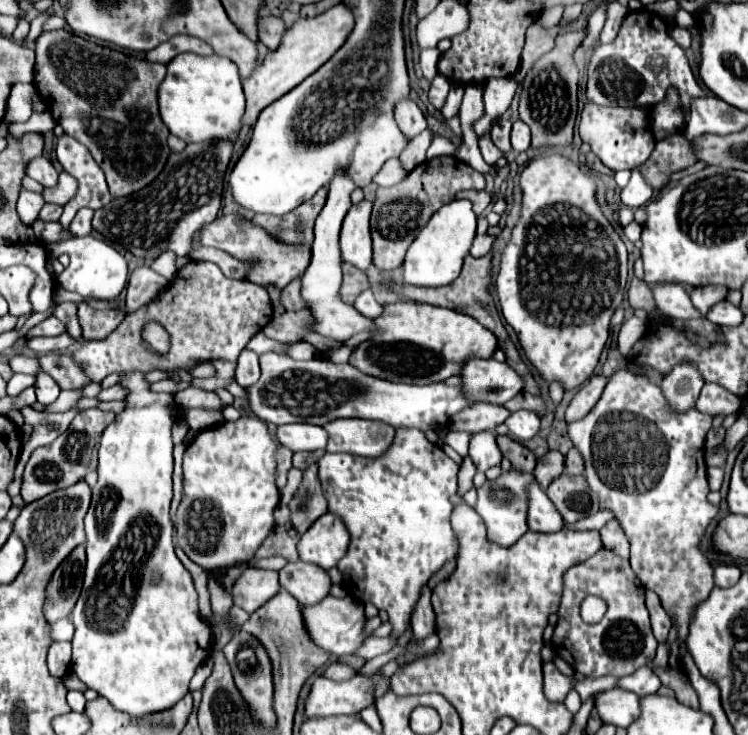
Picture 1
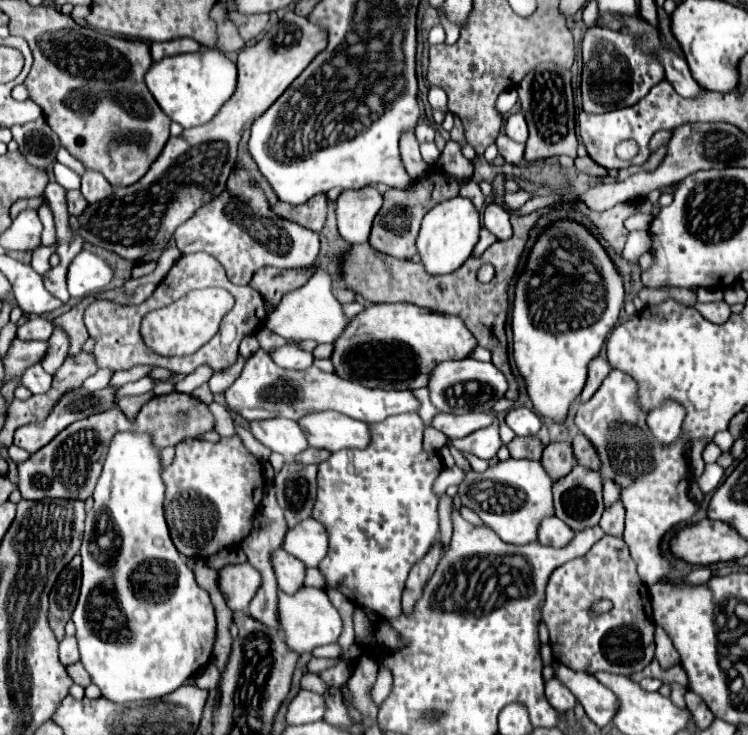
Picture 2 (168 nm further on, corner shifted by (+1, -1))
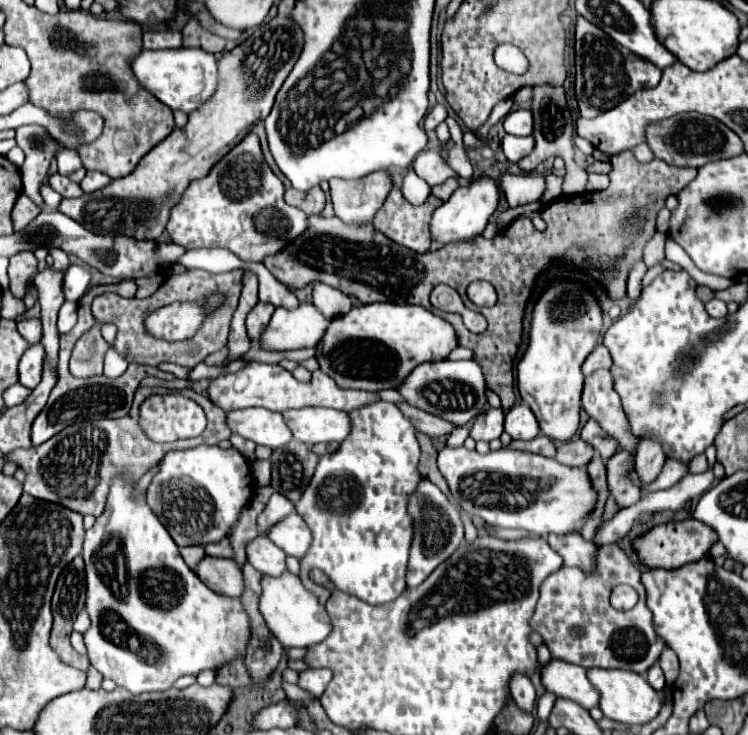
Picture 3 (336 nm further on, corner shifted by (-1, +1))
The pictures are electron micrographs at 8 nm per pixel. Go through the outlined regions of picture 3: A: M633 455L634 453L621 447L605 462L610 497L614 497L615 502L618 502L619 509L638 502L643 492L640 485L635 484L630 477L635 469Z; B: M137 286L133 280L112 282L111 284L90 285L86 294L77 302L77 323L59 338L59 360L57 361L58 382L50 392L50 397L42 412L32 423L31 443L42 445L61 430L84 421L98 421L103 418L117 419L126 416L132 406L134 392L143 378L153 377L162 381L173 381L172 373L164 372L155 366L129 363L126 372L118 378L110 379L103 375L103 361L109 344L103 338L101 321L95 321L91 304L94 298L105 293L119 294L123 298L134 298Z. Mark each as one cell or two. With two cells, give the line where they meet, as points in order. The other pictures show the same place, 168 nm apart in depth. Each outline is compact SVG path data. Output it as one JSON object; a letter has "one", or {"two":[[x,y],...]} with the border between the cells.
{"A":"one","B":{"two":[[95,321],[74,344],[68,369],[74,376],[79,377],[102,375]]}}

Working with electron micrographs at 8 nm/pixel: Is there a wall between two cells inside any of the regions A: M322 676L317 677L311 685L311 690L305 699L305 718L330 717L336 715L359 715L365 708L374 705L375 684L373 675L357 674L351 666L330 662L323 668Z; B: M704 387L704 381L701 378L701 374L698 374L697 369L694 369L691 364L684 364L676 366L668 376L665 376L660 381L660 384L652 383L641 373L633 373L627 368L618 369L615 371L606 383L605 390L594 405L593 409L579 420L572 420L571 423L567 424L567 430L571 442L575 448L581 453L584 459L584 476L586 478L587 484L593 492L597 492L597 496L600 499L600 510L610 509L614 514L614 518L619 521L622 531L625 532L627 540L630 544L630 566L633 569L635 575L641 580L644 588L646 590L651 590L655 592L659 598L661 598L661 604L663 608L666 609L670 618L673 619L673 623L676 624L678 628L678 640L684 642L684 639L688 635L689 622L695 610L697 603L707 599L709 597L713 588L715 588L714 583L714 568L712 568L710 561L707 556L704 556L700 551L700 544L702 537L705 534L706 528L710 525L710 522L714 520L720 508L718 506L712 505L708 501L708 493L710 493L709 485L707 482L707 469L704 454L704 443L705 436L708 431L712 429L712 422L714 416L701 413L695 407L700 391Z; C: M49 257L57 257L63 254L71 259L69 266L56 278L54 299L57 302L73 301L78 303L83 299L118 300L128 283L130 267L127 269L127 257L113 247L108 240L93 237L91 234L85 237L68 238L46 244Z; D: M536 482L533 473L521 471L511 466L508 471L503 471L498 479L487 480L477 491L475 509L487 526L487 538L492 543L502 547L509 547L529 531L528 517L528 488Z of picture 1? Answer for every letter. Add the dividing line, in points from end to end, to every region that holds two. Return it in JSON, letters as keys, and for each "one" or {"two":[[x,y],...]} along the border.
{"A":{"two":[[356,674],[347,680],[340,681],[322,676]]},"B":{"two":[[660,384],[659,390],[664,400],[676,412],[683,412],[694,406]]},"C":{"two":[[57,284],[76,293],[82,299]]},"D":"one"}

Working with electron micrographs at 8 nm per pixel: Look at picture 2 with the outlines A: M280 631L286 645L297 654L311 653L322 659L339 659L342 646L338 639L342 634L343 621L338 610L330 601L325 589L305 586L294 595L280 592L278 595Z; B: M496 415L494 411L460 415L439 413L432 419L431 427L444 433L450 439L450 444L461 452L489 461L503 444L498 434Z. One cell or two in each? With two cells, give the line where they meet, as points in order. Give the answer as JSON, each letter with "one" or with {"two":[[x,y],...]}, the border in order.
{"A":{"two":[[337,643],[330,642],[319,645],[310,652]]},"B":{"two":[[497,422],[473,431],[450,441]]}}

